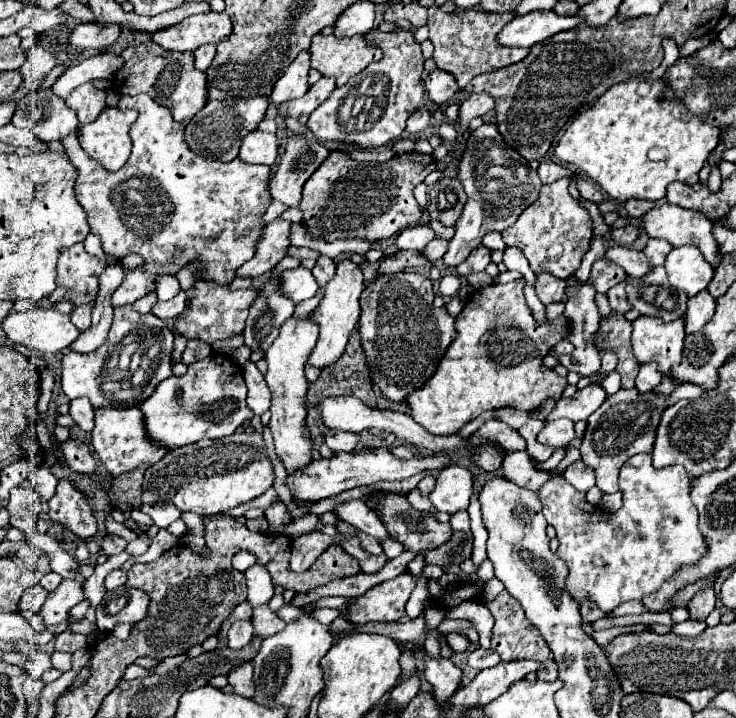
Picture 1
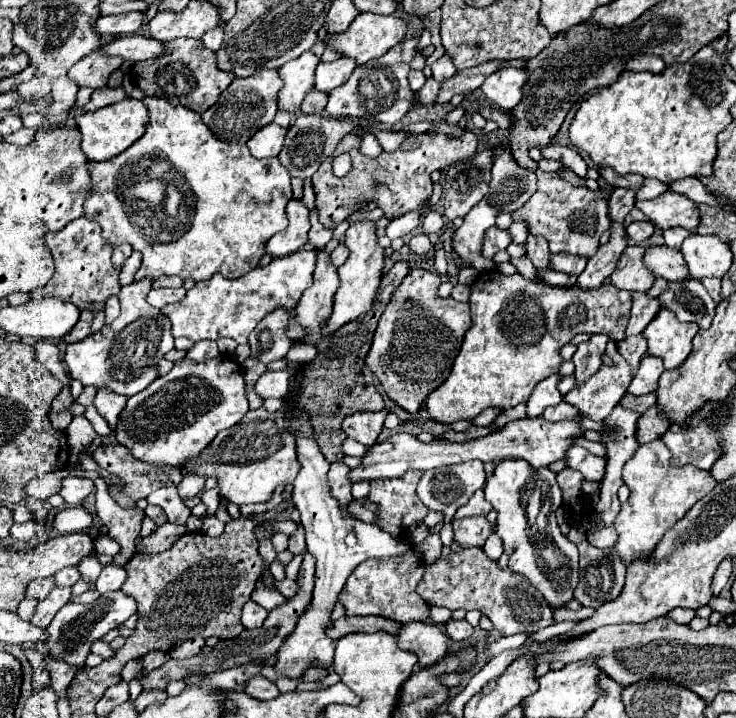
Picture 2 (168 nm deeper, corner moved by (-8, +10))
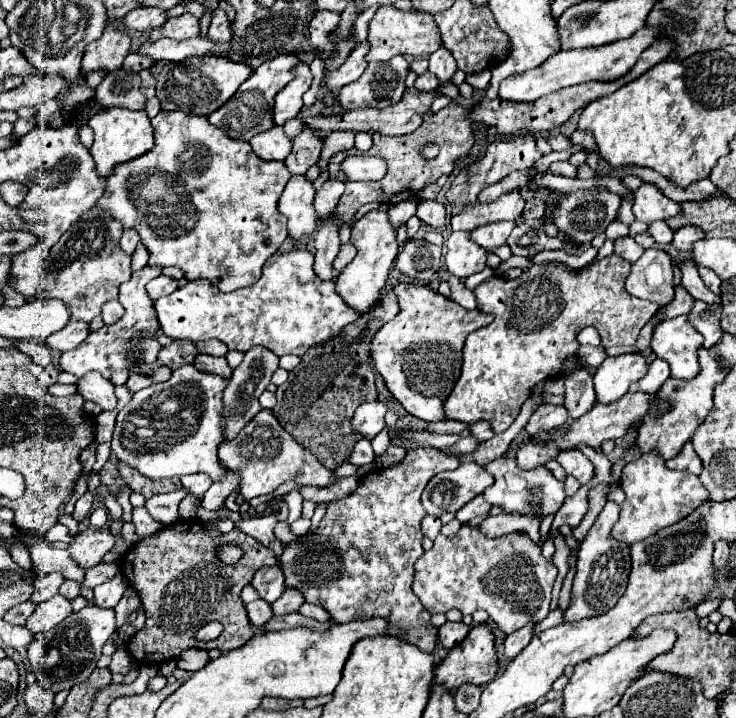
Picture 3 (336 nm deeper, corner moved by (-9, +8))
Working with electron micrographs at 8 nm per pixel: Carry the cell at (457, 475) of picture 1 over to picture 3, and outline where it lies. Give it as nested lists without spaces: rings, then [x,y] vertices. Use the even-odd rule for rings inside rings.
[[[465,462],[455,470],[439,472],[429,480],[421,494],[421,506],[431,516],[441,516],[445,512],[457,512],[487,486],[491,486],[493,476],[477,462]],[[433,492],[441,494],[441,504],[433,502]]]

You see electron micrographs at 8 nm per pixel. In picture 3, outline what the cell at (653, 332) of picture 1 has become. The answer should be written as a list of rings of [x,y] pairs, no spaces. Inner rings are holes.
[[[687,316],[663,320],[655,326],[651,348],[657,358],[667,360],[673,378],[693,378],[699,372],[697,348],[703,344],[703,336],[687,322]]]

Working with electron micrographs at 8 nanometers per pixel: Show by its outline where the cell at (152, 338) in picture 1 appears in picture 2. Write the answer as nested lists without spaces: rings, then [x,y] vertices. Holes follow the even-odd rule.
[[[138,280],[120,288],[118,300],[122,306],[120,316],[104,326],[100,332],[90,334],[82,342],[68,344],[64,352],[64,362],[68,366],[70,378],[78,378],[84,386],[108,388],[118,394],[130,396],[144,390],[150,382],[158,378],[158,360],[164,358],[168,350],[174,348],[174,338],[170,332],[170,320],[162,316],[160,310],[146,302],[146,294],[152,288],[152,280]]]

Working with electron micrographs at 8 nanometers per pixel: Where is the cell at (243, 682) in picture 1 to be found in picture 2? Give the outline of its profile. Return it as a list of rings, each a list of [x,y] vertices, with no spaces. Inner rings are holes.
[[[258,676],[258,680],[250,680],[246,684],[246,694],[252,696],[252,698],[256,698],[256,700],[272,700],[272,698],[280,696],[280,690],[268,678]]]

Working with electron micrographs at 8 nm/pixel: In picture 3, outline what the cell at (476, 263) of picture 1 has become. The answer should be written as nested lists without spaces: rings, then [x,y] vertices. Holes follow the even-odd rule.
[[[493,222],[493,224],[485,224],[479,226],[471,232],[471,240],[477,242],[481,248],[485,248],[487,252],[493,252],[495,248],[507,244],[511,230],[515,228],[515,222]]]

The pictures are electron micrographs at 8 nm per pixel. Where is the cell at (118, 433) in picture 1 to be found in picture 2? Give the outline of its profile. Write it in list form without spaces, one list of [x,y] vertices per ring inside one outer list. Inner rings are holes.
[[[100,388],[96,392],[96,400],[94,400],[94,406],[98,410],[100,416],[104,416],[108,420],[108,424],[114,428],[116,422],[118,422],[118,416],[122,412],[122,408],[126,406],[126,396],[120,396],[108,388]]]

